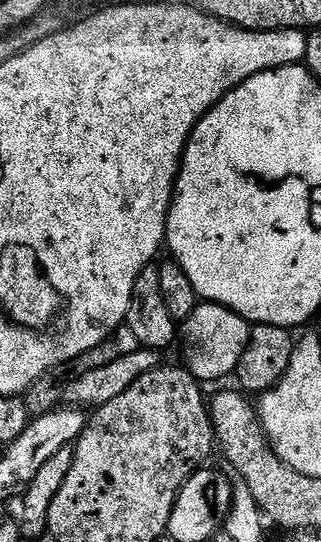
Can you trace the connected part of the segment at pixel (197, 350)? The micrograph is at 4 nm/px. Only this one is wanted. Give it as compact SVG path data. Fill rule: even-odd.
M211 302L197 303L194 314L182 322L182 331L178 336L179 343L184 343L183 367L201 382L231 377L242 358L242 350L246 350L251 333L249 321L232 309Z

